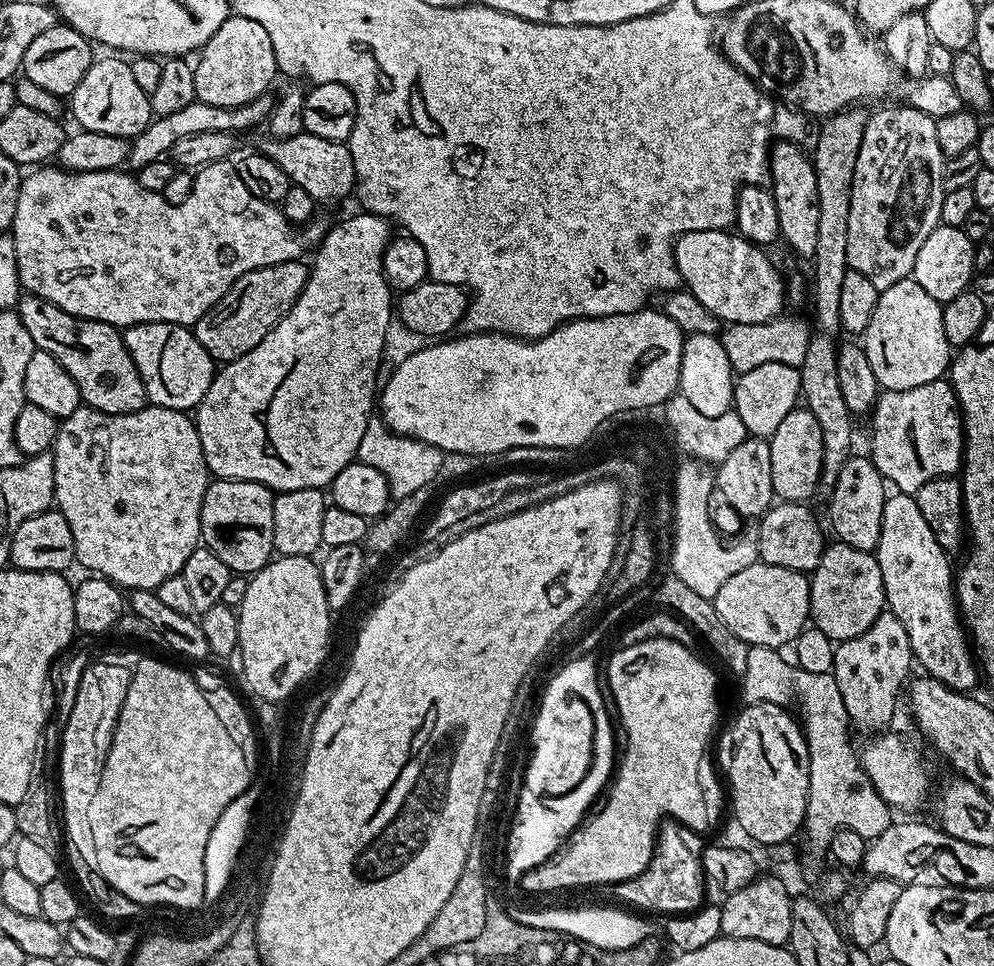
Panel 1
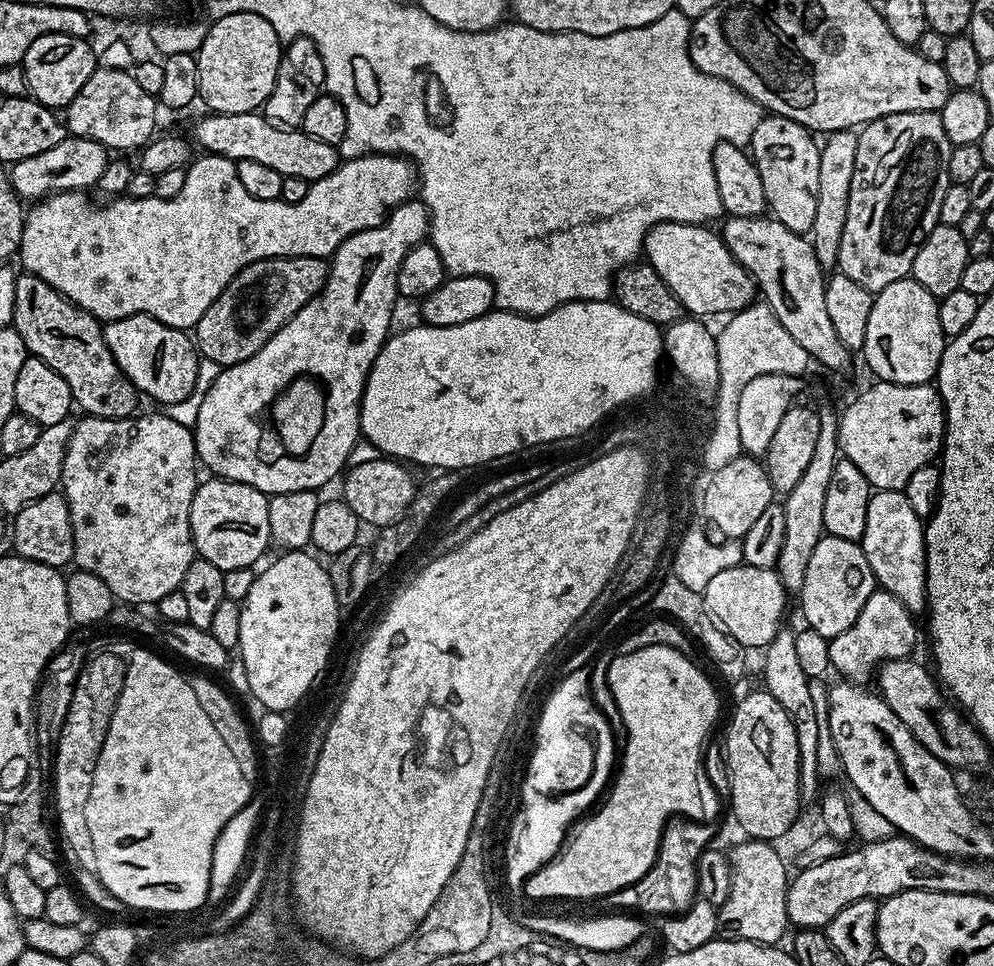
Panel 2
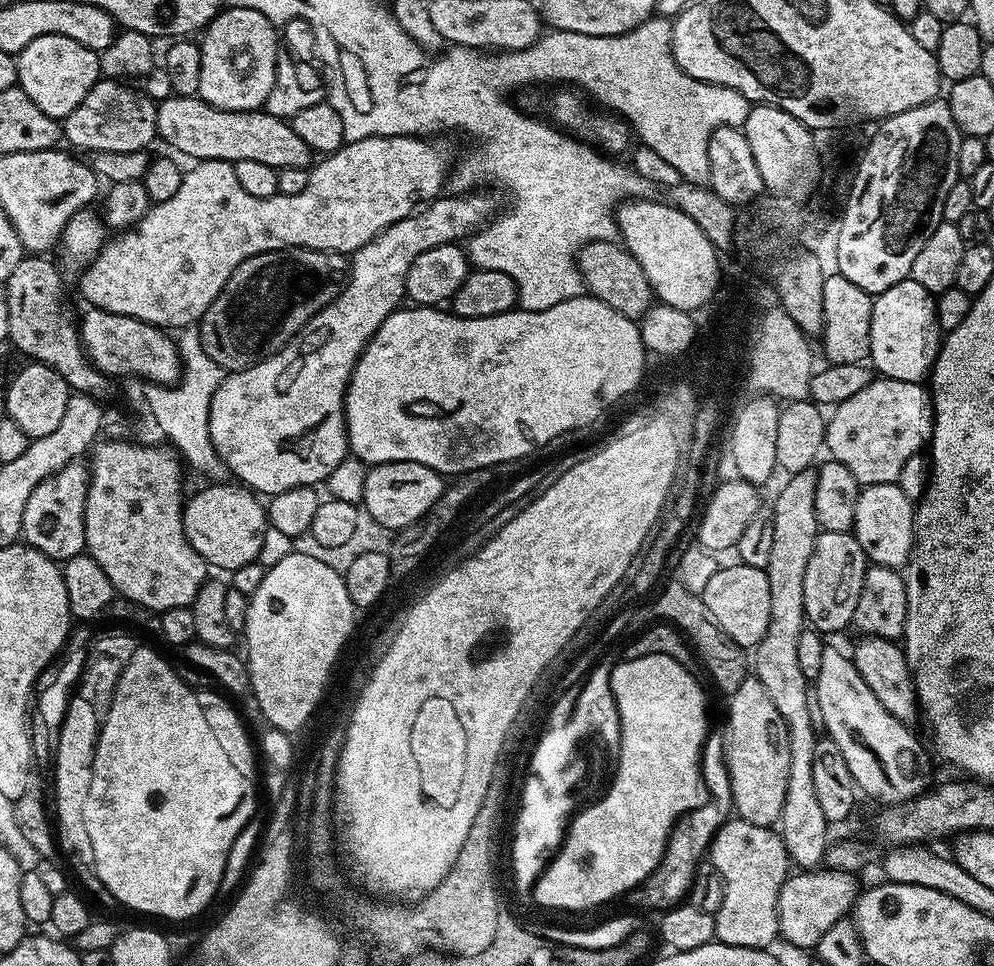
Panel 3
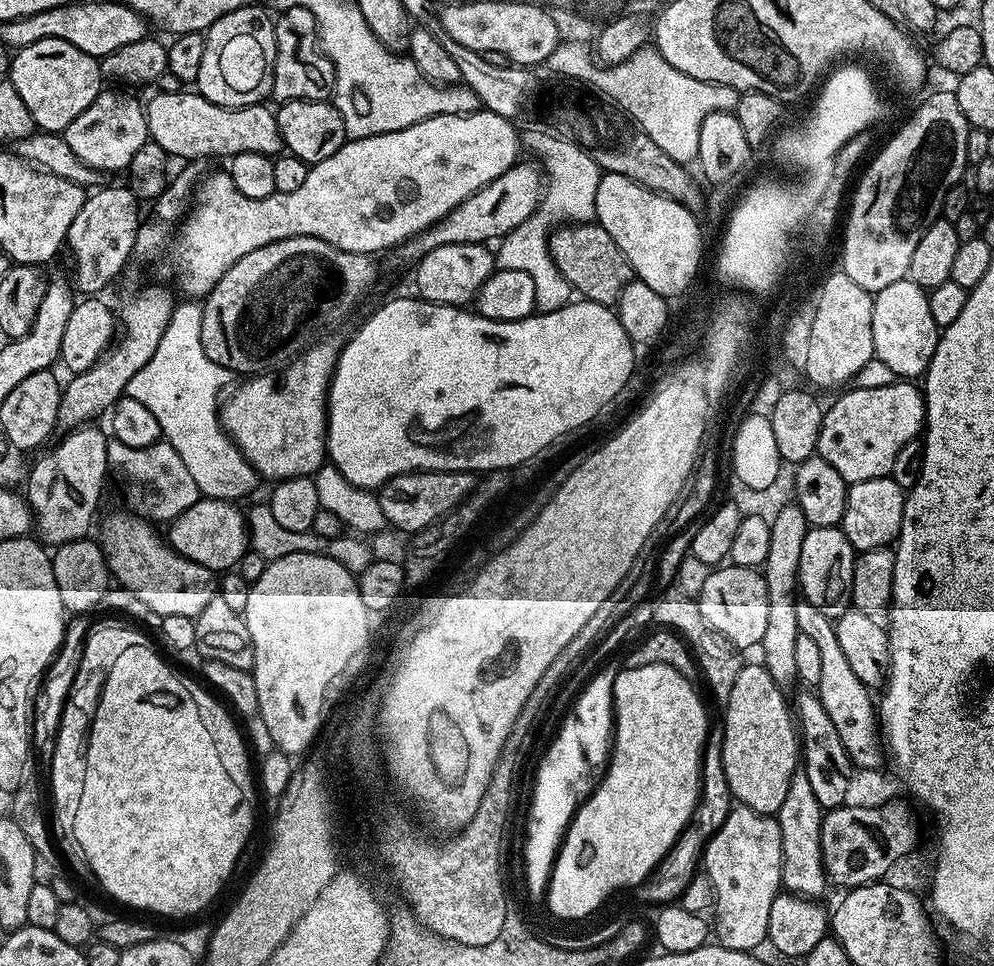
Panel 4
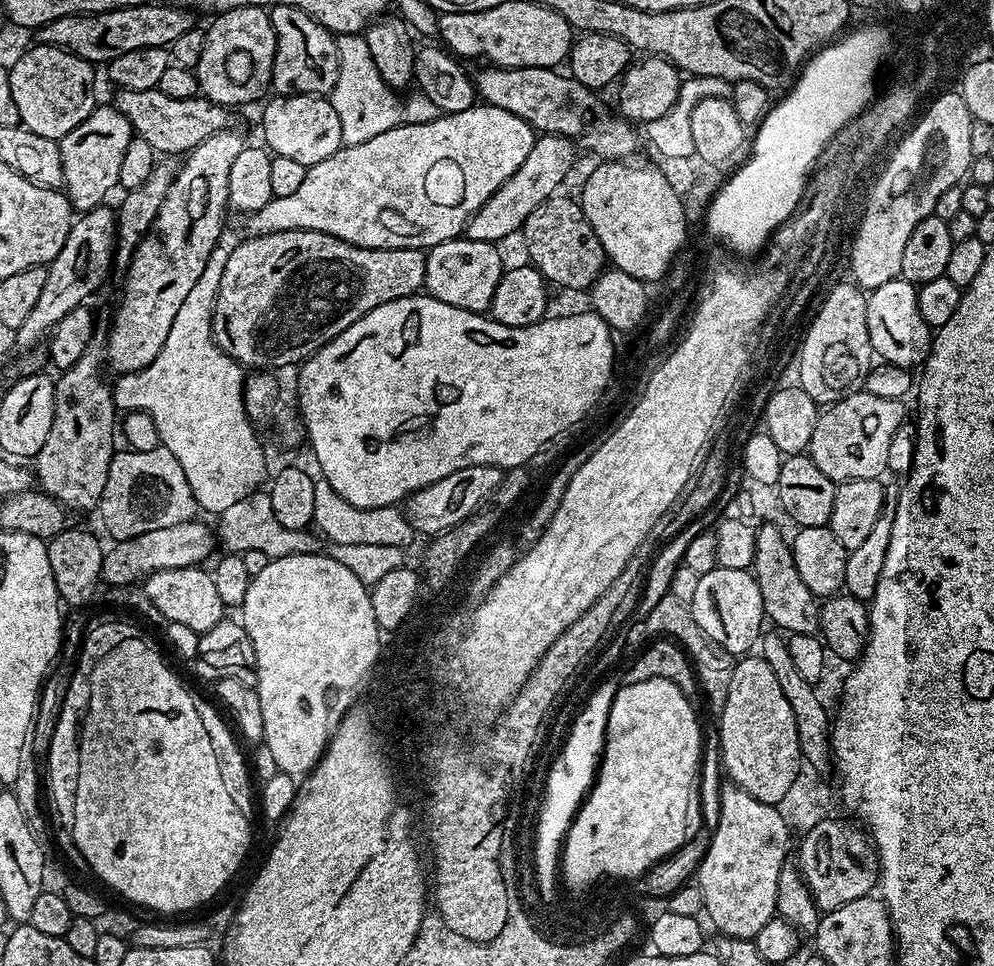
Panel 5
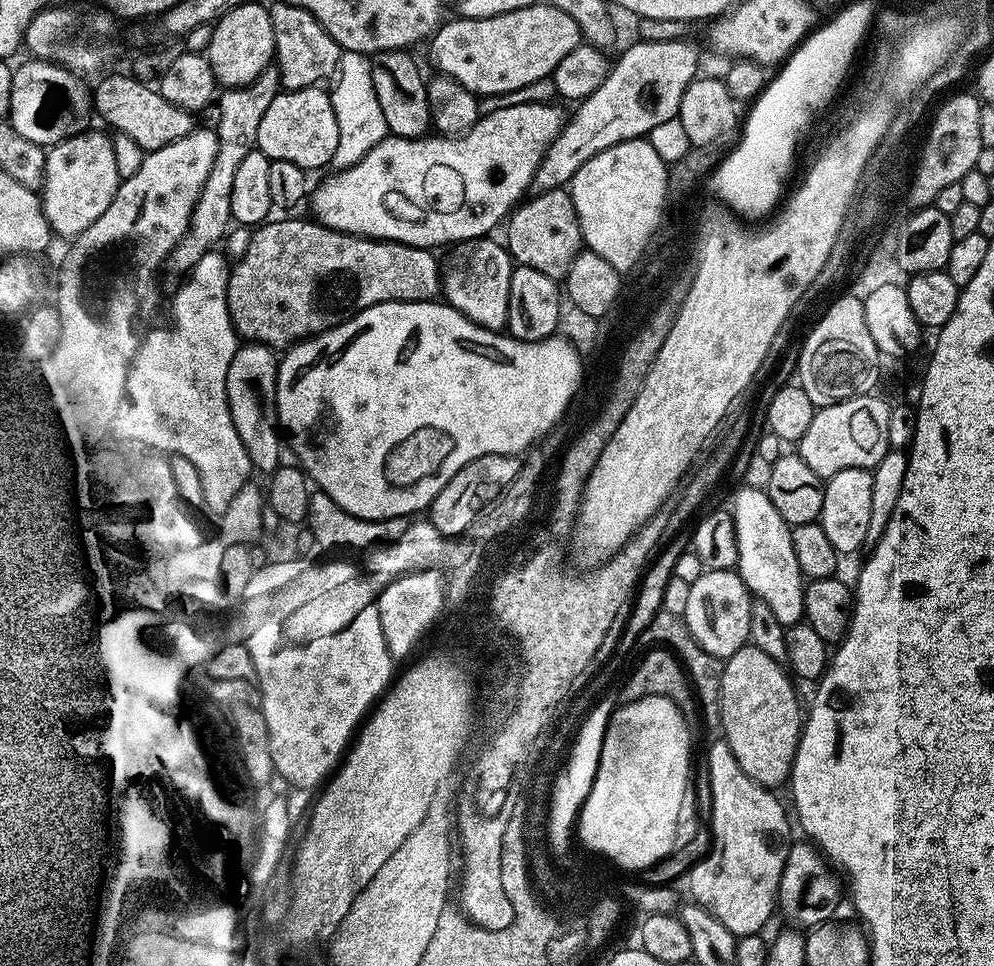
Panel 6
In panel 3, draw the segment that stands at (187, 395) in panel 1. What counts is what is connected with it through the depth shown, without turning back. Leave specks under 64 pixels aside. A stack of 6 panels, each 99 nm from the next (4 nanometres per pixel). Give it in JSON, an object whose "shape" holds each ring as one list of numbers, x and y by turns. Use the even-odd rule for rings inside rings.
{"shape":[[89,307,84,317,79,317,80,340,88,361,109,378,140,377,148,384,172,386,182,375,180,349,167,331,147,324,138,318,107,312,101,308]]}

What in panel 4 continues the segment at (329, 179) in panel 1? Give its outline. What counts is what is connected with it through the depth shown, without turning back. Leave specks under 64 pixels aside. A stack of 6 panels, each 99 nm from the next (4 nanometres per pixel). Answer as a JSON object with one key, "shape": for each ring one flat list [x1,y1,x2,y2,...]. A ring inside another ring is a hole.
{"shape":[[181,90,179,92,161,92,157,91,155,93,156,97,152,101,147,101,146,104,146,122,148,123,148,135,152,141,158,146,162,146,162,150,168,152,169,157,176,158,176,156,181,156,181,161,184,162,200,162,203,161,203,156,224,156,223,158,231,158,242,154,266,154,267,156,275,157,277,153,284,148,284,139,280,136,280,131,278,130,278,122,276,121,275,111,270,107,267,108,267,103,261,102,258,104,251,104,245,108,227,108,226,106,218,106,214,102,210,102,204,96,200,95,199,92,195,90]]}

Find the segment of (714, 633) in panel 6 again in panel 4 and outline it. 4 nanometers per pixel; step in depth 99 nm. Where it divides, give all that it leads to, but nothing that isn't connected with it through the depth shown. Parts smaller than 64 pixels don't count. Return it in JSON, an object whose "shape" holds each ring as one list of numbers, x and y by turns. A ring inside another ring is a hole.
{"shape":[[720,566,709,571,706,586,702,586,698,603,706,623,715,630,717,636,727,640,737,650,755,649,762,634,766,634,766,582,757,569]]}

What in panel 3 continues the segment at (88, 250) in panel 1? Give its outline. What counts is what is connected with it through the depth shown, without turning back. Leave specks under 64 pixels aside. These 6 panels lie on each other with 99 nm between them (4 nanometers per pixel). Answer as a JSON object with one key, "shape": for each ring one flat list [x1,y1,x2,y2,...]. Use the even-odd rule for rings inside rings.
{"shape":[[371,136,361,140,347,141,339,148,337,152,325,155,320,165,308,173,308,185,306,190,300,191,299,194,290,194,289,196,275,195,270,198,254,198,238,183,238,174,234,174,234,163,230,160,201,160,193,163,192,169,187,169,182,178,182,186,178,186,178,191,171,198,166,198,166,202,161,204,152,204,148,213,144,215,132,227,126,228,115,233,116,236,107,241,104,247,100,249,88,265,79,273,80,292,89,301,87,302,93,308,101,308,114,314,122,314,130,318,138,318,147,324,154,324,158,328,165,330,183,330,189,326,195,325,204,317,206,310,210,310,210,302,218,298,222,286,246,262,246,258,254,258,258,254,267,252,277,252,283,248,313,248,323,252,342,252,351,254,357,252,366,242,370,242,382,230,394,226,402,218,406,218,410,213,417,211,421,206,437,199,445,191,446,181,450,176,450,160,448,164,448,152,440,144,431,144,431,139,421,138,418,136]]}

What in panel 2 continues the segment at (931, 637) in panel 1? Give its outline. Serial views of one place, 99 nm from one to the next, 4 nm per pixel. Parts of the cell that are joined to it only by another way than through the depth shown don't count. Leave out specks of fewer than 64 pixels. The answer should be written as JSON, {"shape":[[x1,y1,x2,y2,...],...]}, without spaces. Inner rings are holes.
{"shape":[[873,491,870,506,866,506,866,530,858,541,870,562,877,585,883,591,894,594,913,614,925,611,927,586,928,549,924,547,925,521,914,514,903,492]]}

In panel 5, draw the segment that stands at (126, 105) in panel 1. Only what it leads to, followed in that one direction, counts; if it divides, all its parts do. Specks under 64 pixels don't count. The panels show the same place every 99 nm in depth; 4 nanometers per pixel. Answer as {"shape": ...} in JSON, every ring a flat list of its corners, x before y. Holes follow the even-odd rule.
{"shape":[[98,106,70,134,59,140,64,187,68,200,77,213,83,214,105,203,108,191,119,185,118,170,122,170,122,157,130,146,134,133,130,122,115,106]]}

